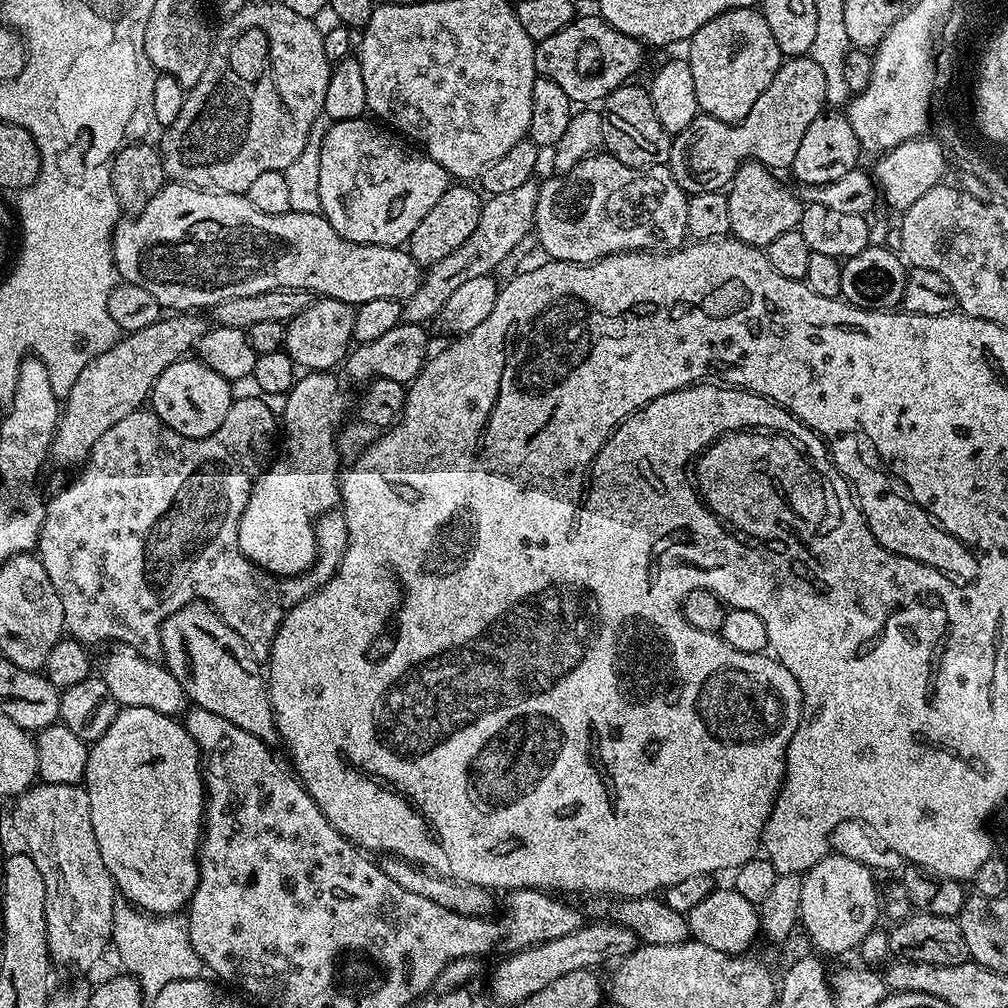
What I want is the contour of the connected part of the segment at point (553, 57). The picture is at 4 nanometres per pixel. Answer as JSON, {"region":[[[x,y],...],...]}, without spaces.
{"region":[[[599,15],[573,18],[558,34],[535,41],[536,71],[550,78],[572,99],[573,105],[592,106],[606,99],[615,88],[629,83],[644,64],[645,45],[614,30]]]}

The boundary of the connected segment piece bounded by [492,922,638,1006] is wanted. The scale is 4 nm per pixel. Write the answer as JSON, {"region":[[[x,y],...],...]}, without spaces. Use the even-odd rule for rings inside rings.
{"region":[[[609,922],[609,924],[585,923],[574,934],[566,934],[566,938],[554,938],[545,944],[533,944],[530,948],[521,948],[503,957],[504,961],[497,966],[492,976],[492,996],[500,1004],[514,1006],[530,994],[538,994],[538,990],[546,990],[550,982],[562,978],[562,974],[570,974],[579,968],[599,969],[599,964],[611,965],[630,955],[638,946],[638,937],[634,930],[626,926]]]}

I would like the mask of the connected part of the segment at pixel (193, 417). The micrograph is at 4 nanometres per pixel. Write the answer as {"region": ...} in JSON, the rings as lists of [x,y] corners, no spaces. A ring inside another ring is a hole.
{"region":[[[199,358],[175,360],[154,382],[150,393],[150,408],[170,430],[186,438],[206,438],[222,426],[222,418],[232,405],[232,385],[222,374],[210,370]]]}

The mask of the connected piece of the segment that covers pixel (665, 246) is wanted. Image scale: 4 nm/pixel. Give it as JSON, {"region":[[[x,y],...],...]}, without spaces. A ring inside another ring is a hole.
{"region":[[[593,154],[569,172],[552,174],[548,181],[540,184],[534,240],[540,243],[548,260],[565,260],[571,264],[592,264],[616,252],[675,252],[688,236],[688,197],[689,193],[674,182],[674,174],[663,164],[639,172],[610,154]]]}

